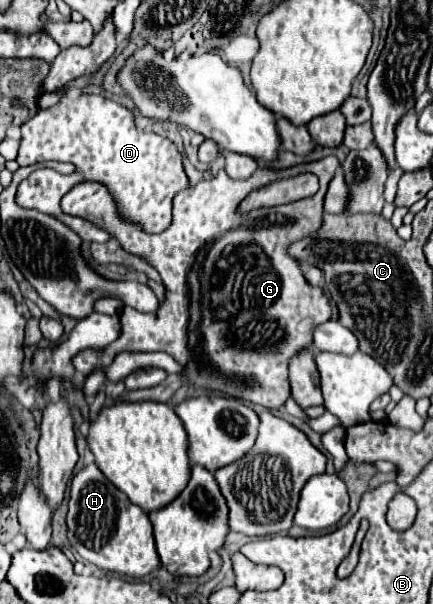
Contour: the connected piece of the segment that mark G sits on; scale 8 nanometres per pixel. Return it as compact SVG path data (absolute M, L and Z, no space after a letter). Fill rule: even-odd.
M337 156L293 166L297 174L313 172L319 178L319 192L293 204L261 208L251 214L235 214L237 204L253 188L287 176L287 168L257 168L245 180L233 180L221 168L211 180L189 186L175 196L173 220L161 234L149 234L125 220L105 184L79 182L73 186L61 200L65 212L91 218L97 226L103 224L125 250L145 256L161 277L165 276L167 296L159 314L143 314L125 306L121 338L109 346L109 354L163 350L183 366L181 376L191 388L217 390L265 408L281 408L291 396L289 360L311 346L313 330L319 324L331 320L331 302L325 290L307 282L301 264L289 256L287 248L321 228L323 198L337 168ZM231 378L243 380L245 386L223 388Z

